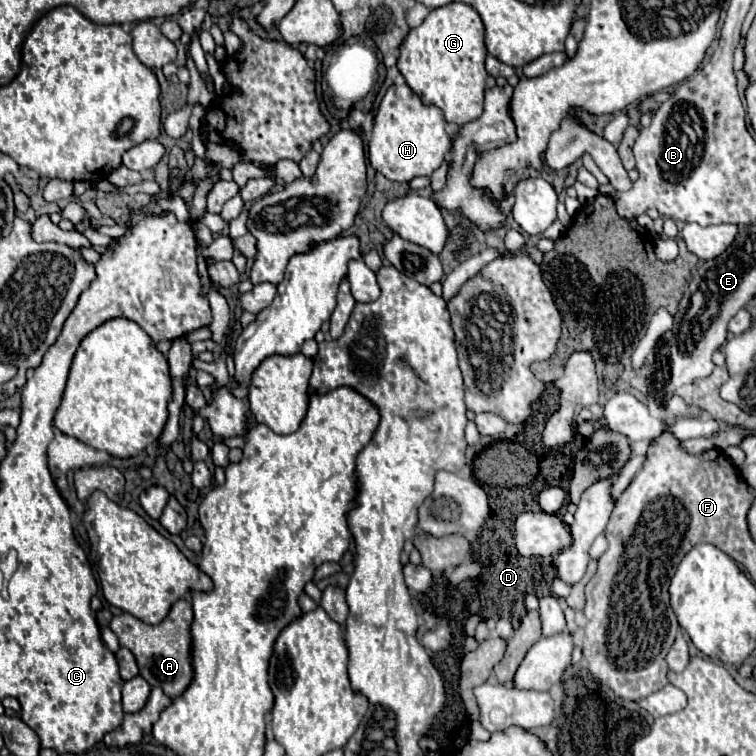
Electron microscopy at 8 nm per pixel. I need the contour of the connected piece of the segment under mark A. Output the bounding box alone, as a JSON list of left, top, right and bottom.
[110,600,192,698]

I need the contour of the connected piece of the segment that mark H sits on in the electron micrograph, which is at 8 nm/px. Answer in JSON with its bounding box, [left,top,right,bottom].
[368,86,452,182]

